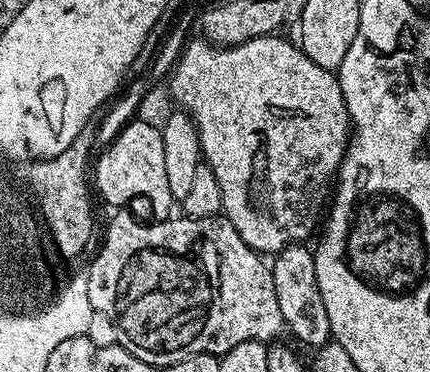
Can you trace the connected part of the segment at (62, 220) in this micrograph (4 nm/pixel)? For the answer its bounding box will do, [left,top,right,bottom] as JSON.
[28,106,109,259]

